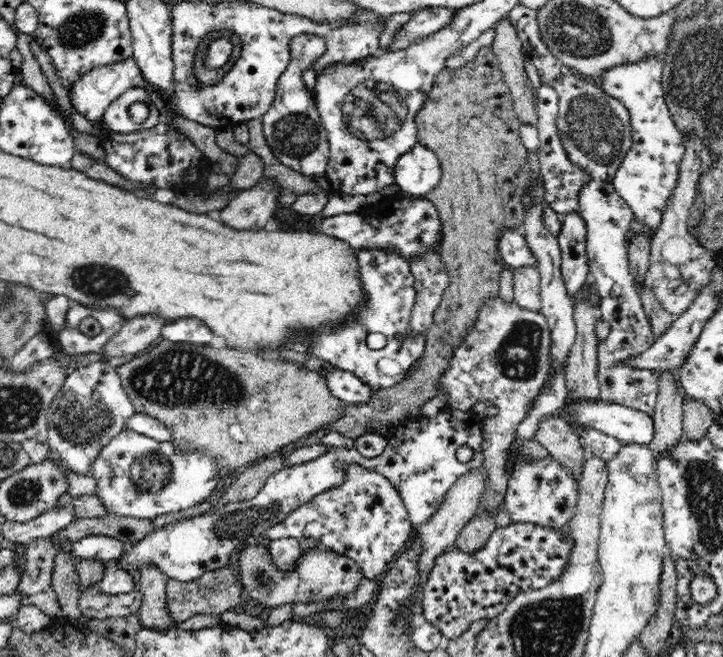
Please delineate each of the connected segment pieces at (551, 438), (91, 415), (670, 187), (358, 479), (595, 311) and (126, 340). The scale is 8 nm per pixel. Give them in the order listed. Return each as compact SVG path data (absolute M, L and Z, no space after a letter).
M562 414L550 416L538 424L535 439L579 482L584 449L575 425L569 424Z
M97 361L80 367L66 377L62 390L52 401L47 414L47 443L57 451L61 462L76 474L92 473L93 464L110 440L126 427L136 409L129 400L122 379L108 362Z
M650 56L609 68L599 76L606 93L628 109L632 125L632 148L614 174L613 185L632 209L633 218L652 232L660 226L666 202L678 184L680 163L686 150L683 132L676 126L663 97L662 68L663 60Z
M348 464L348 466L344 466L344 482L342 484L336 488L330 488L326 492L318 493L310 502L290 512L282 522L275 524L264 533L270 541L284 538L316 540L323 548L334 550L355 560L366 578L375 579L386 570L388 562L404 548L406 541L410 540L412 527L413 524L409 519L402 497L385 476L373 470L366 470L359 464Z
M587 300L576 302L573 308L573 316L575 319L577 336L572 348L570 348L564 376L566 377L567 392L569 395L568 400L576 404L576 402L584 402L584 400L599 399L599 385L597 381L597 344L599 343L599 339L595 329L600 316L599 309L589 304Z
M138 316L127 320L122 331L102 346L100 352L107 356L107 359L126 354L139 354L146 351L148 346L161 336L165 322L160 316Z

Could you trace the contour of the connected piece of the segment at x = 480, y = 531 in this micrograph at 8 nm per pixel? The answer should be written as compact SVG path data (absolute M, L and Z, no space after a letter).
M482 511L462 528L454 548L465 553L476 552L489 540L496 528L495 518L490 511Z

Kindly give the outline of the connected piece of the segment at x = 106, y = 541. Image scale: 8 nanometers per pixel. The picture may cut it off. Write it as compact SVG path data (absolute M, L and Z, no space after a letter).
M91 535L74 543L68 555L70 558L92 558L106 564L108 560L118 560L121 557L123 546L120 540L108 536Z

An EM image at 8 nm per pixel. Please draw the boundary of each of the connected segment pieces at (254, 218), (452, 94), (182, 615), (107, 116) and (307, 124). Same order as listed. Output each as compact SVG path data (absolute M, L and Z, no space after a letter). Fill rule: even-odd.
M269 178L258 180L252 188L235 195L220 211L220 222L234 230L264 228L266 222L274 217L280 196L278 190L281 189L277 182Z
M491 45L478 50L476 58L464 67L449 68L436 76L426 103L416 116L416 125L418 143L435 152L441 166L440 182L425 198L439 212L442 234L438 252L449 273L449 286L436 309L433 324L425 334L425 351L414 373L391 388L374 391L370 402L347 404L342 416L331 426L331 430L353 440L368 432L375 432L380 425L405 422L409 419L410 410L420 408L432 398L446 396L439 378L445 372L454 348L461 345L461 341L474 328L481 305L499 297L500 275L506 268L506 262L498 251L497 238L506 227L521 229L524 222L525 210L521 198L531 178L531 166L528 151L518 131L521 122L514 112L507 82L503 79L500 63Z
M234 565L226 566L218 570L205 572L200 578L182 582L168 579L166 585L166 610L173 622L177 624L188 620L194 614L219 614L230 611L238 604L246 603L245 592L240 585L240 579L234 575Z
M142 87L128 88L124 94L121 94L114 102L109 104L109 107L103 114L103 126L105 130L118 132L120 134L134 133L138 130L149 129L157 125L160 112L154 109L154 102L150 99L148 91ZM134 102L143 102L150 108L148 118L144 122L136 123L130 118L128 108Z
M311 34L293 36L289 44L291 59L287 69L280 75L276 84L276 96L268 112L261 116L263 133L274 156L301 175L322 178L330 158L328 137L320 120L318 109L314 106L314 96L302 79L302 71L320 59L325 52L326 43L322 37Z

